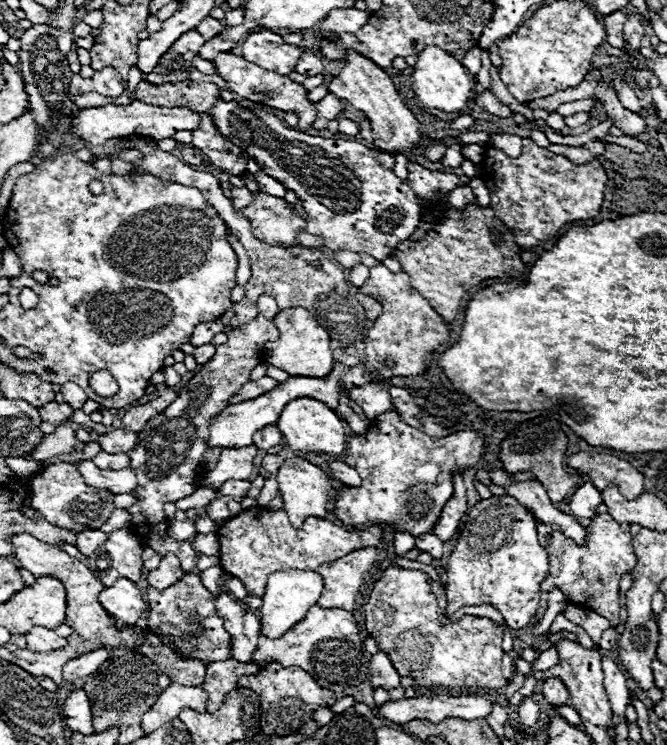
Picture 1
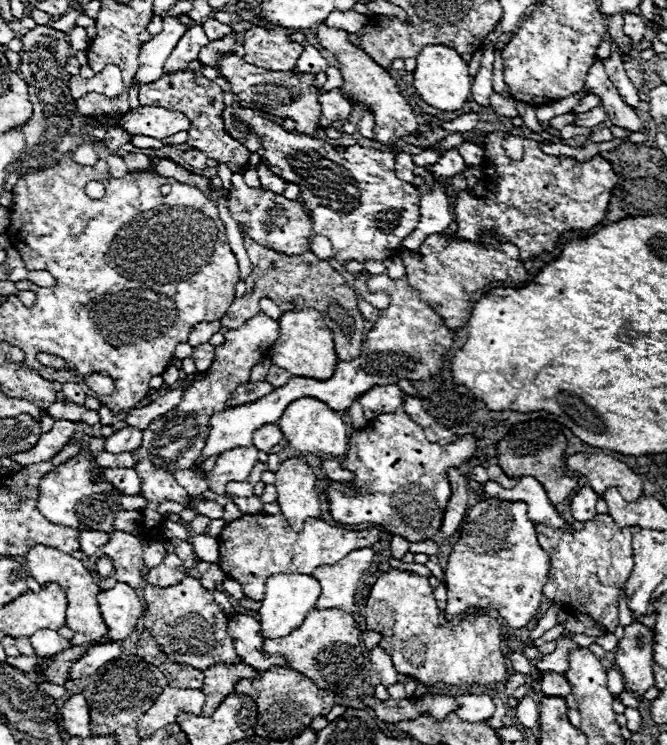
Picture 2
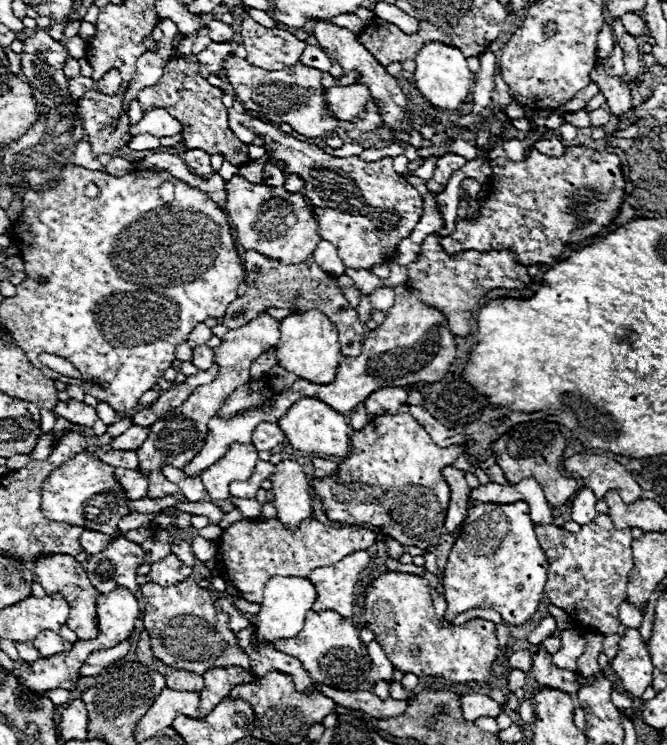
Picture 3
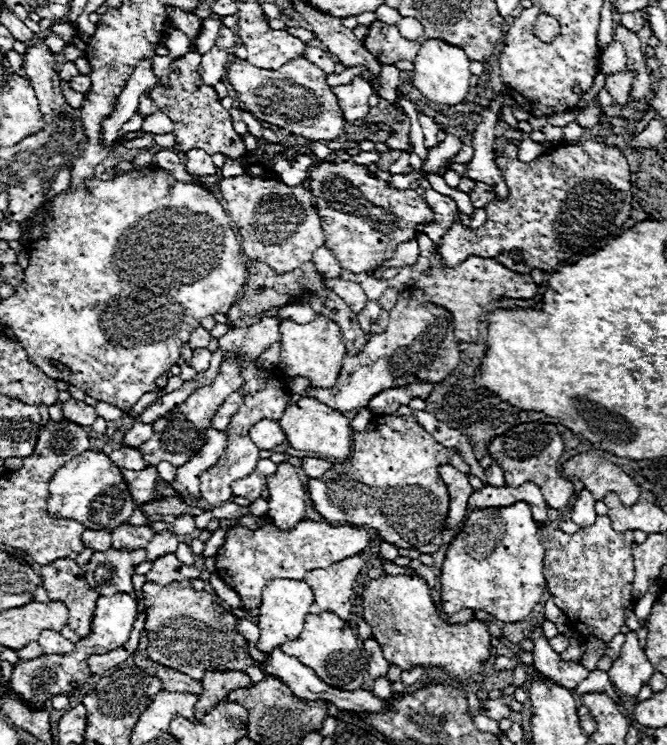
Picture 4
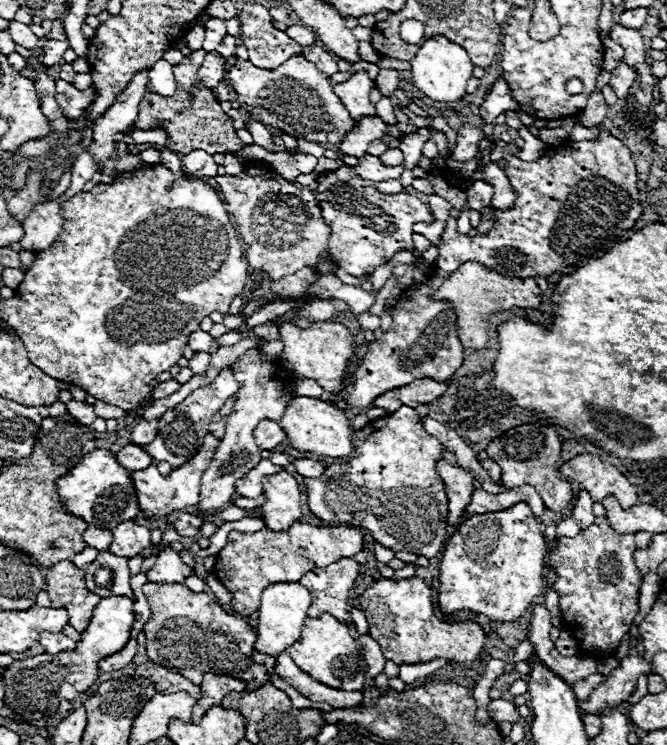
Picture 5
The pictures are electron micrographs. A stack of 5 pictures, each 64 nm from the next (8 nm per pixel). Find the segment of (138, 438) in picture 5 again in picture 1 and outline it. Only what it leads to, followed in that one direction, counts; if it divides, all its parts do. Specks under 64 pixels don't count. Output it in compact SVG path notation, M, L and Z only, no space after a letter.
M114 428L112 432L104 434L98 438L100 446L108 454L118 454L118 452L130 452L136 446L136 432L124 430L124 428Z

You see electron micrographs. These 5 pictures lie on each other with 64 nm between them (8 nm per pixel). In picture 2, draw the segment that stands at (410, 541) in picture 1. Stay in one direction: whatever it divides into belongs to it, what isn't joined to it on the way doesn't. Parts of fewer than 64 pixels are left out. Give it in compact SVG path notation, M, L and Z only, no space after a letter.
M392 536L392 540L390 540L392 558L398 558L398 560L400 560L400 558L408 552L408 546L410 546L408 540L404 540L404 538L400 538L400 536Z

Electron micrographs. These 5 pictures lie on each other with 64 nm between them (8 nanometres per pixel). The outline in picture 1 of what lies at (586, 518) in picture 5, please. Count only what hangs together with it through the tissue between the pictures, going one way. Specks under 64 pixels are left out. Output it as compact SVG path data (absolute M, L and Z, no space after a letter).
M586 482L574 492L570 500L570 510L576 518L592 518L596 516L598 504L602 504L602 494L590 482Z

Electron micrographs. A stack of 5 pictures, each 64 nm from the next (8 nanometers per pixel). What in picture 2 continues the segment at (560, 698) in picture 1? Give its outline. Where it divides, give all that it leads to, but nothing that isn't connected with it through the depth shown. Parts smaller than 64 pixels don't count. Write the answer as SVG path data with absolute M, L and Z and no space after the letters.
M552 670L540 672L540 674L542 674L540 686L542 686L544 694L548 694L548 696L568 696L568 694L572 694L572 686L568 684L566 674L552 672Z

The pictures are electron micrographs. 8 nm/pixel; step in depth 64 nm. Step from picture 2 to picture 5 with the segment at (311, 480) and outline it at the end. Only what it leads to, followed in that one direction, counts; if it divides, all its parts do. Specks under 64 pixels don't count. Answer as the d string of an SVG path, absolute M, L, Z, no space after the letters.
M282 470L262 480L266 502L262 504L262 520L270 530L284 530L302 518L300 488L296 478Z

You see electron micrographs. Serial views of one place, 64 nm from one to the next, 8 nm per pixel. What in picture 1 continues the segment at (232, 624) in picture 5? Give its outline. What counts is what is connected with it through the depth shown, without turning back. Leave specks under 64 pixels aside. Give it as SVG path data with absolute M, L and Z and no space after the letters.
M186 574L182 580L178 580L174 586L168 586L164 590L146 588L144 600L148 602L148 618L146 626L160 638L176 638L176 640L188 640L188 638L200 638L200 650L186 650L192 660L200 660L204 664L228 660L232 658L232 642L228 632L224 630L224 622L218 616L216 600L214 596L204 588L198 574Z

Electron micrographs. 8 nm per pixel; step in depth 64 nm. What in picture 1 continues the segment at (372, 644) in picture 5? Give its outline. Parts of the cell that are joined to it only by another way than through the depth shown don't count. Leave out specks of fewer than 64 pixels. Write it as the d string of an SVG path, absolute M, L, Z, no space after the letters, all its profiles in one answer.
M380 650L370 660L370 674L372 674L372 678L370 678L372 688L382 686L384 690L390 690L390 688L396 688L400 684L400 676L394 670L390 658Z

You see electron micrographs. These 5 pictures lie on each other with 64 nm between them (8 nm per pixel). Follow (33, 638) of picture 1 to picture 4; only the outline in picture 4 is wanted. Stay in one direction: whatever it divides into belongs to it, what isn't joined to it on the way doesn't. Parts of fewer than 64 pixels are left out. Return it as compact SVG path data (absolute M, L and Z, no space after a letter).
M44 630L38 638L38 644L42 646L44 654L70 654L74 650L74 644L70 640L52 630Z

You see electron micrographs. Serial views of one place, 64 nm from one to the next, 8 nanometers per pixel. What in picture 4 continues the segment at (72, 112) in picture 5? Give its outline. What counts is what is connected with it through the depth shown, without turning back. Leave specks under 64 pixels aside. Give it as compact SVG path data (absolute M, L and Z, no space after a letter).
M62 82L62 94L64 94L64 100L68 102L68 106L70 106L72 110L80 110L80 108L82 108L82 102L84 102L86 94L72 90L72 88L68 86L68 82Z

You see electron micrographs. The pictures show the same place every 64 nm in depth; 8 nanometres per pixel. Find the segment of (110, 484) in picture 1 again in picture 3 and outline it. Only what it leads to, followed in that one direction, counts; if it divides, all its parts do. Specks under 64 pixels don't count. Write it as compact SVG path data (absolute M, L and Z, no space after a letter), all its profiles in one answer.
M116 470L118 482L124 486L130 500L146 498L148 492L148 476L140 474L138 470Z

